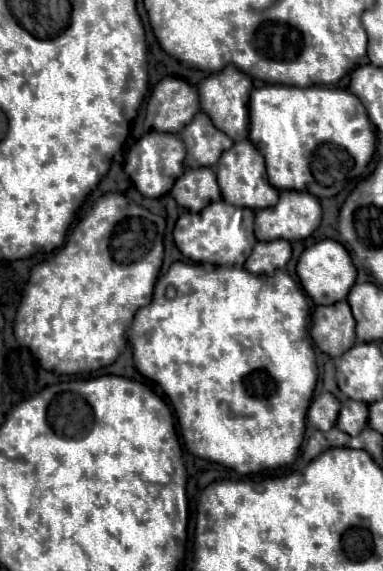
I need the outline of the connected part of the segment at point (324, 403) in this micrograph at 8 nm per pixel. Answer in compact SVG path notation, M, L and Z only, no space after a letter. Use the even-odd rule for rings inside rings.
M322 393L312 401L308 409L308 421L320 431L328 431L330 427L334 427L338 411L340 411L340 401L332 393Z

